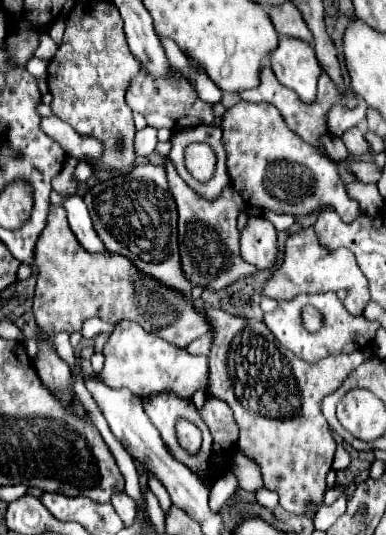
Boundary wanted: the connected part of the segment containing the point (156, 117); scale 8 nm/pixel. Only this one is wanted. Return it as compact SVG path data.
M171 67L163 77L153 77L147 69L141 69L139 75L131 81L125 101L133 111L137 111L145 117L147 125L151 125L155 129L167 127L173 131L181 125L181 119L183 119L183 127L199 127L199 125L221 127L221 121L223 121L223 117L215 115L215 111L211 109L213 105L199 103L199 95L197 95L193 83L175 67Z

